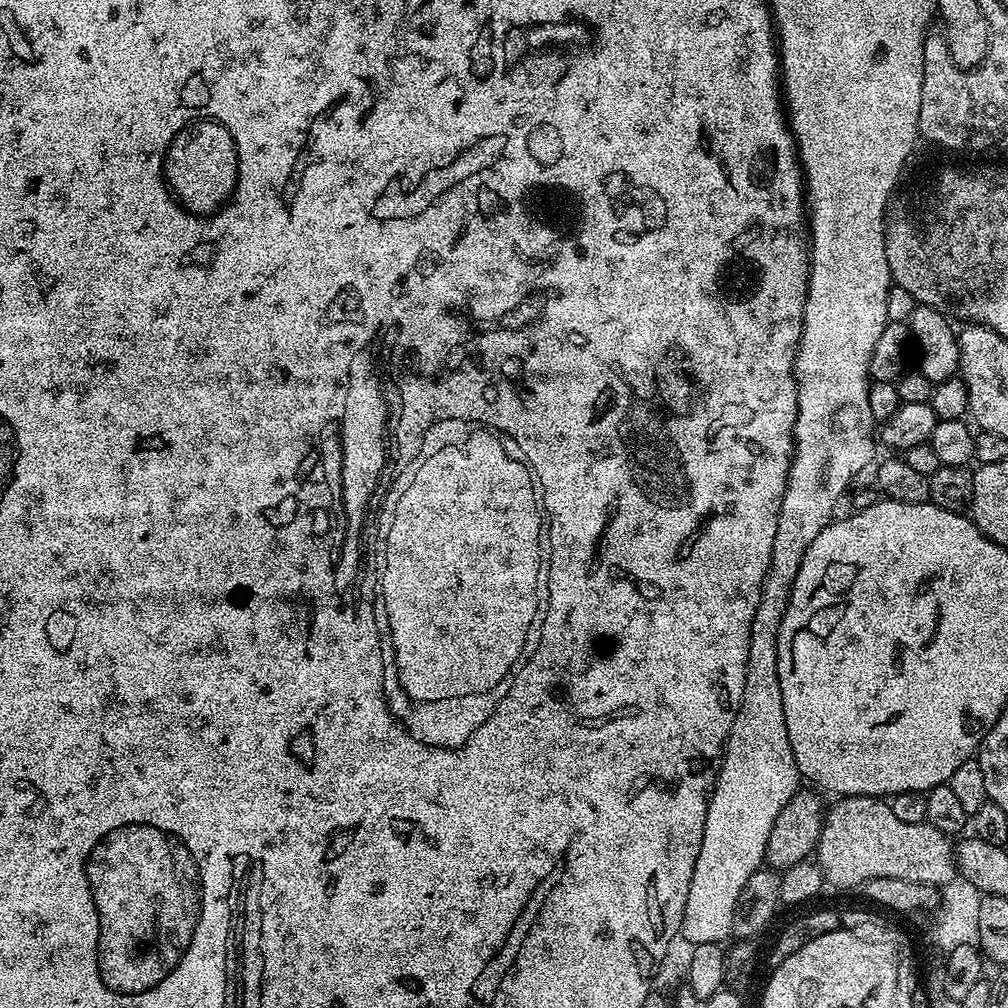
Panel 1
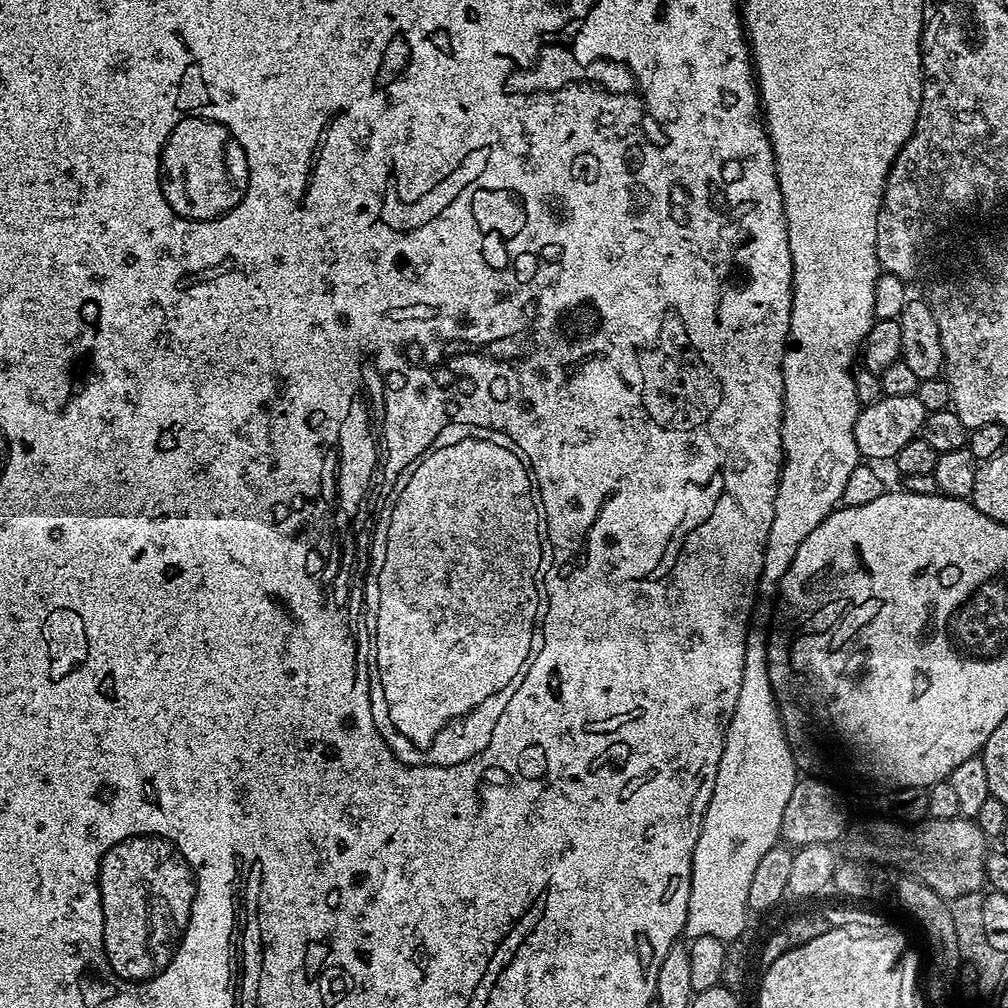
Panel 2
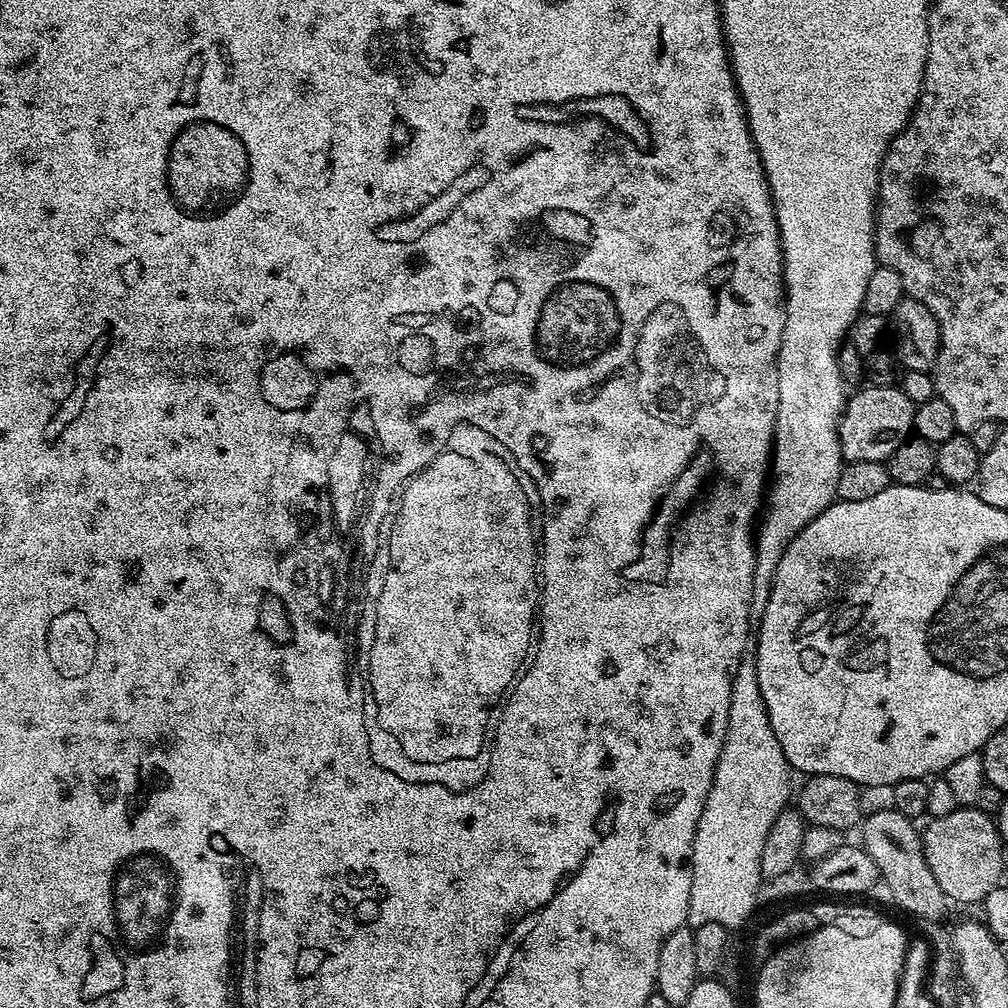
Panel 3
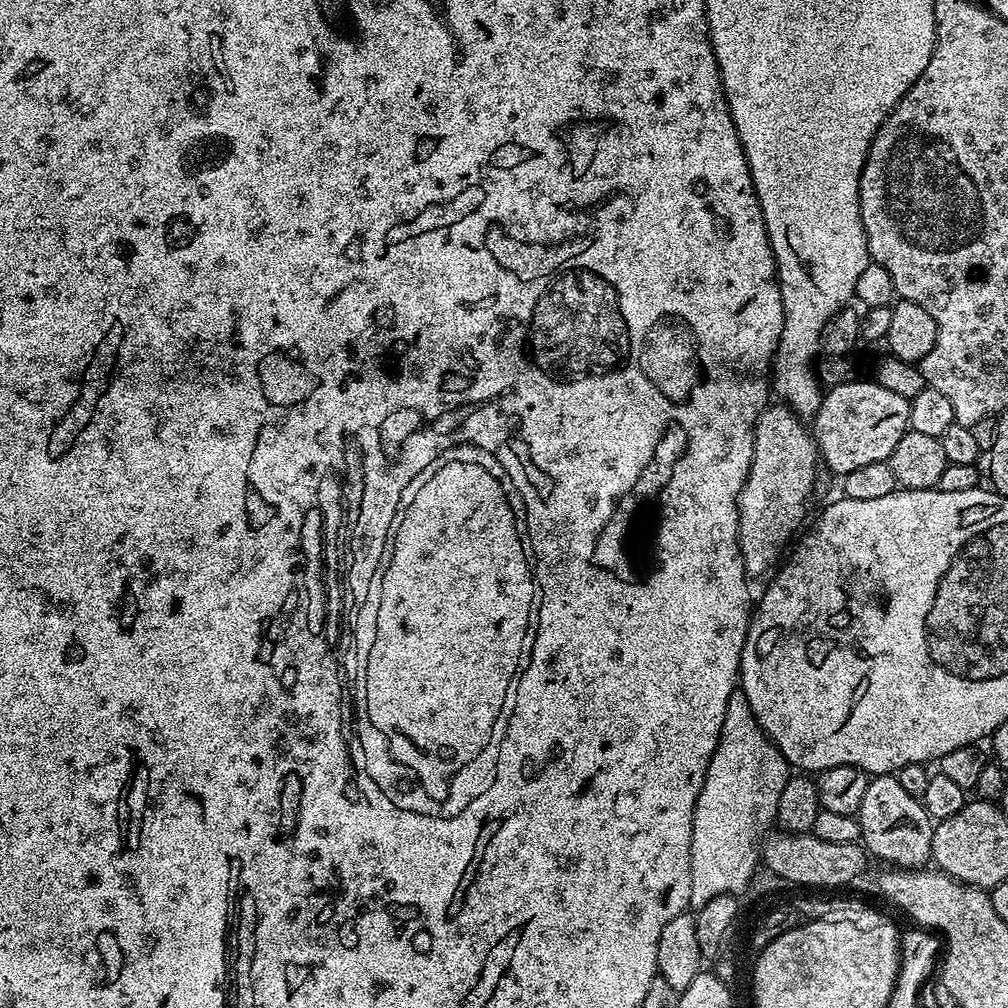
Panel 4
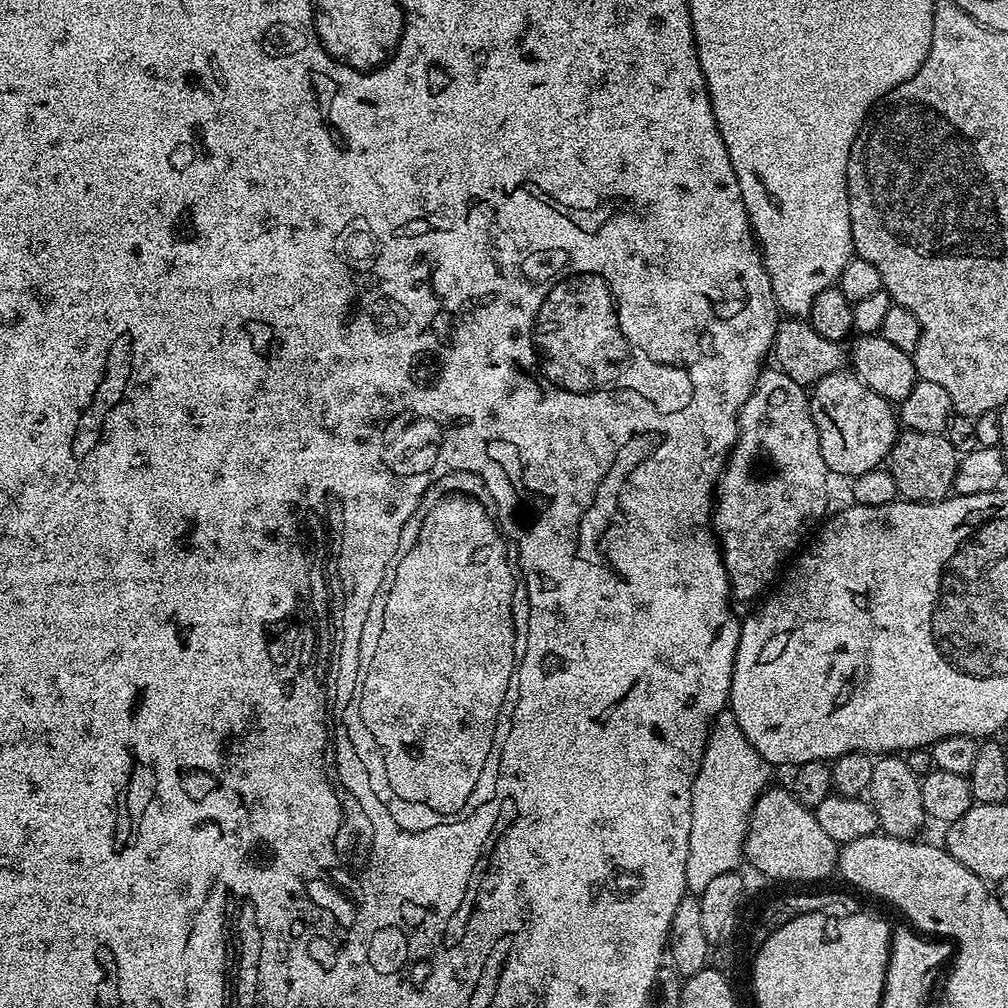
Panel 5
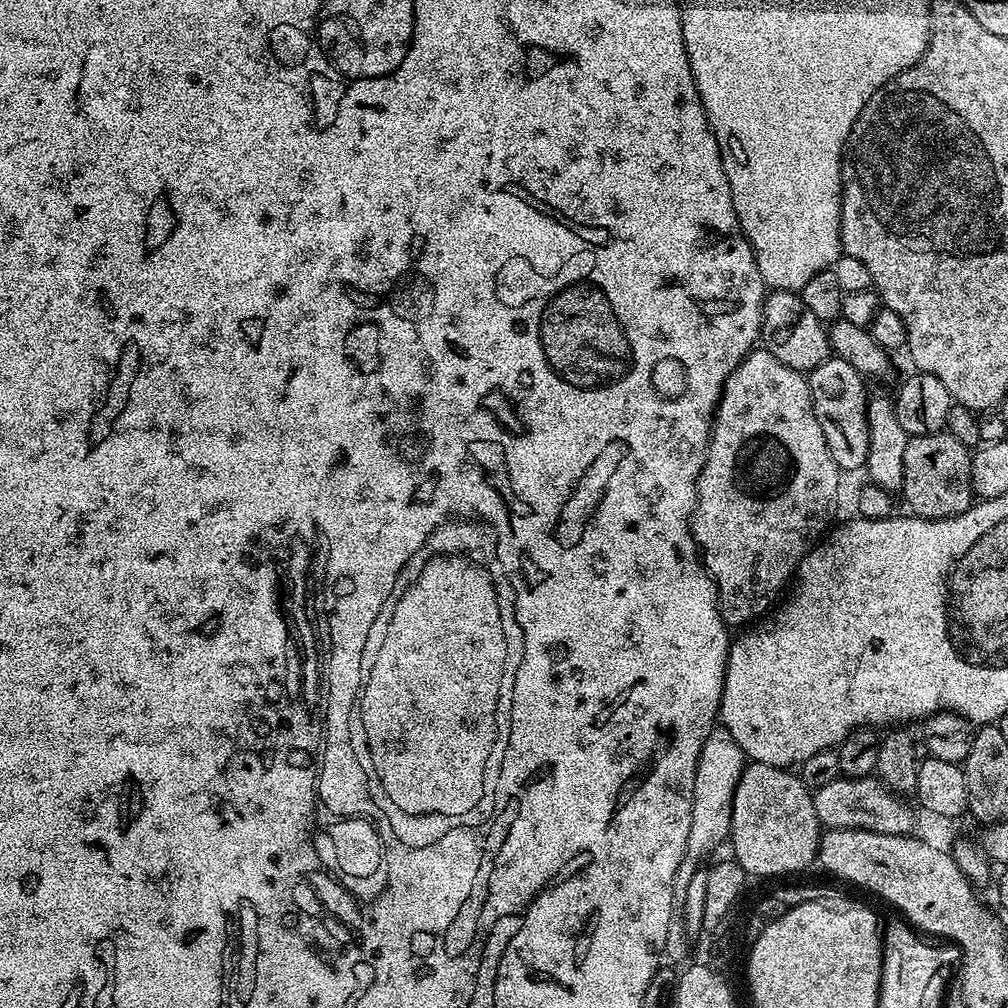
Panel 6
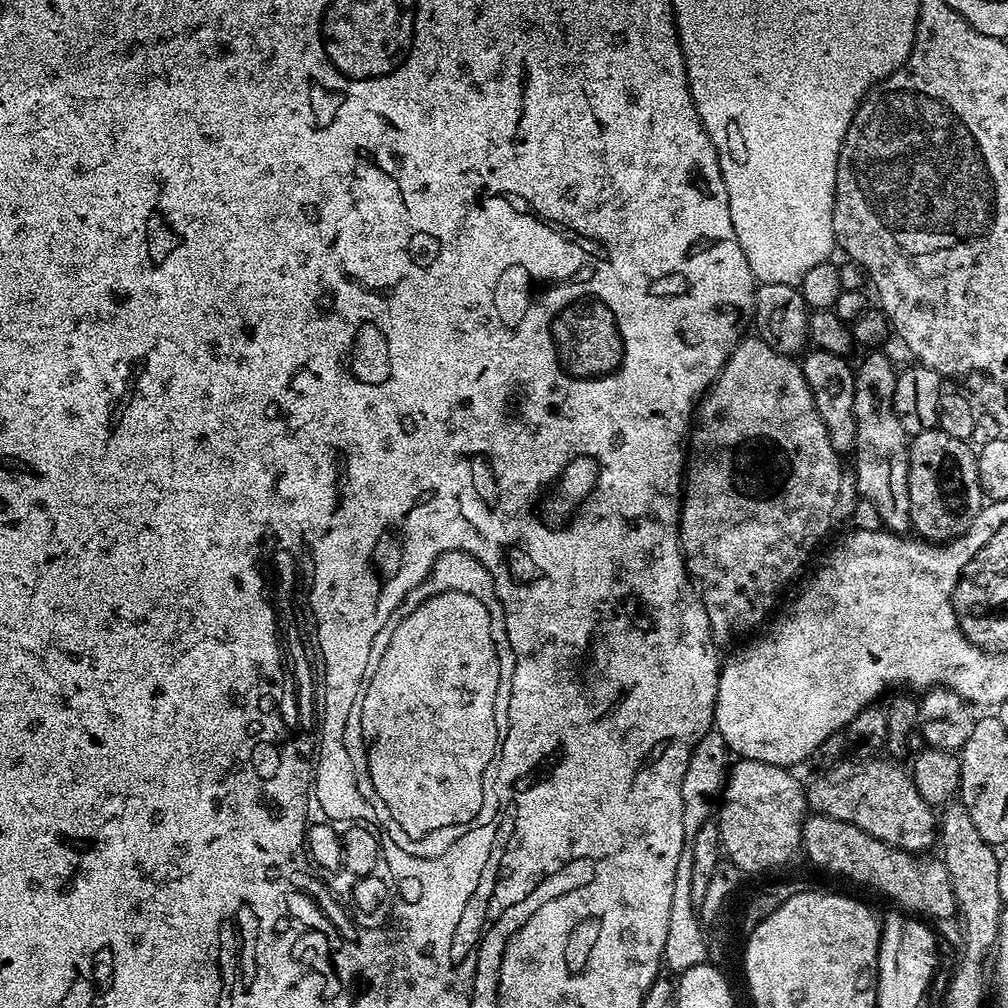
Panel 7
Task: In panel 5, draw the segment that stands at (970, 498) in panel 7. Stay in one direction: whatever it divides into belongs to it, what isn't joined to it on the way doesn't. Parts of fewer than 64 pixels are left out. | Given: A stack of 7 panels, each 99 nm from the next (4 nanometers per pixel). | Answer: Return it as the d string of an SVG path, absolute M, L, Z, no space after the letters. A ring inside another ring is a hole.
M904 430L897 435L890 450L886 469L897 483L897 490L903 499L917 502L942 500L952 492L957 459L956 448L950 443L947 435L938 432L922 434Z

